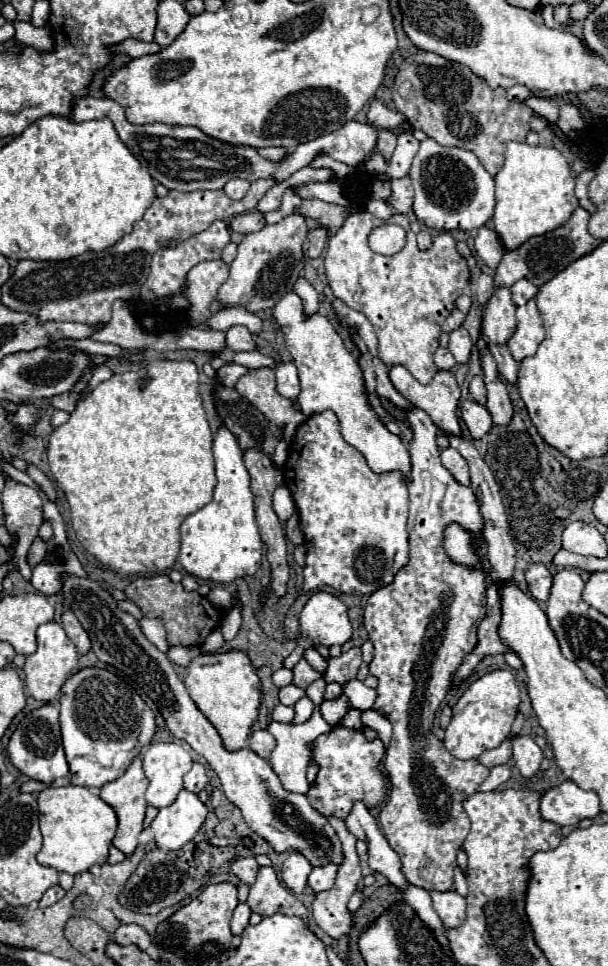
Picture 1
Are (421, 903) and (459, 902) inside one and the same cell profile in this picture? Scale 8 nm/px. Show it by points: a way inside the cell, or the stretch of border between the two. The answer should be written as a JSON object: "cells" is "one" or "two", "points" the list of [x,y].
{"cells":"two","points":[[430,892],[433,909],[437,912],[437,915],[441,920],[443,929]]}

